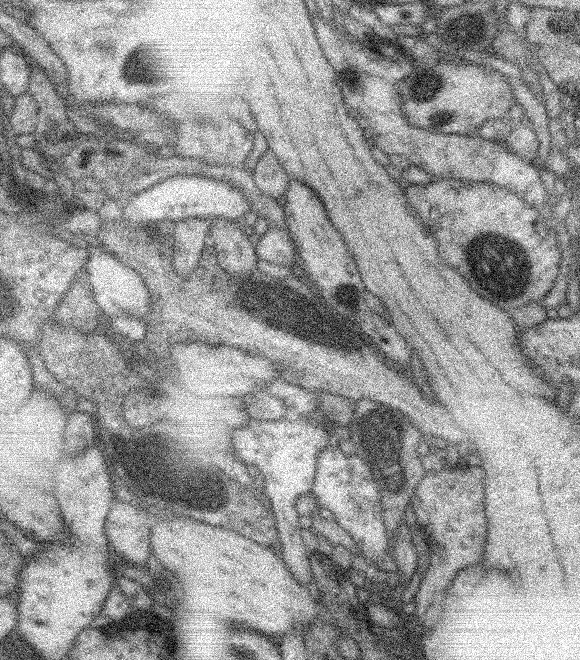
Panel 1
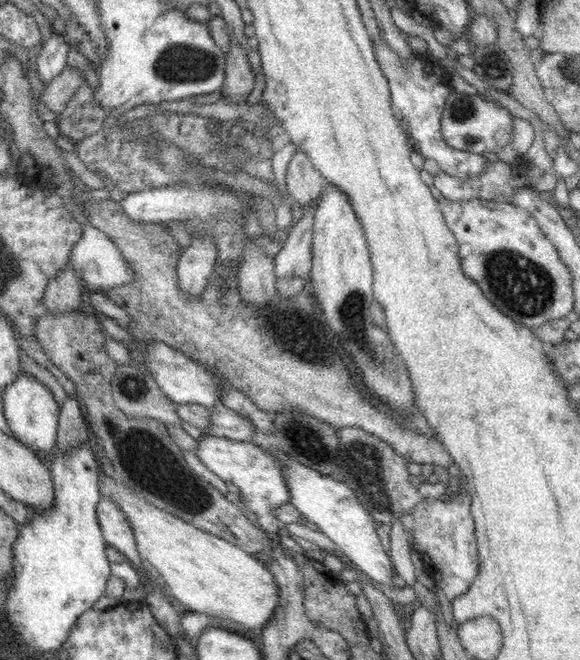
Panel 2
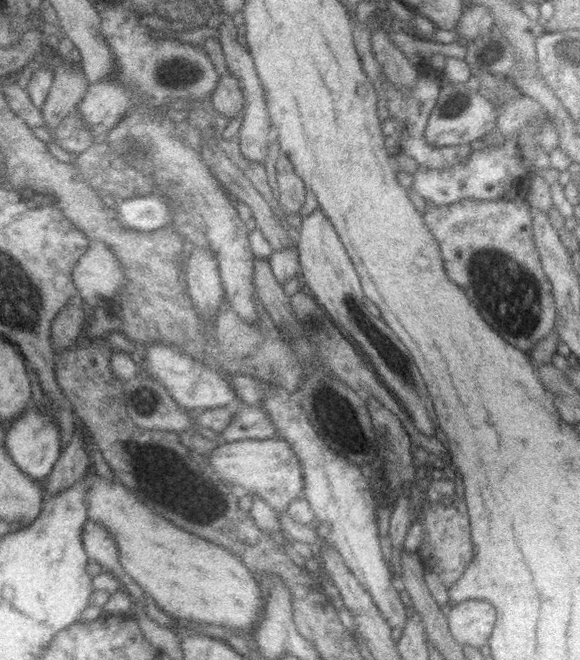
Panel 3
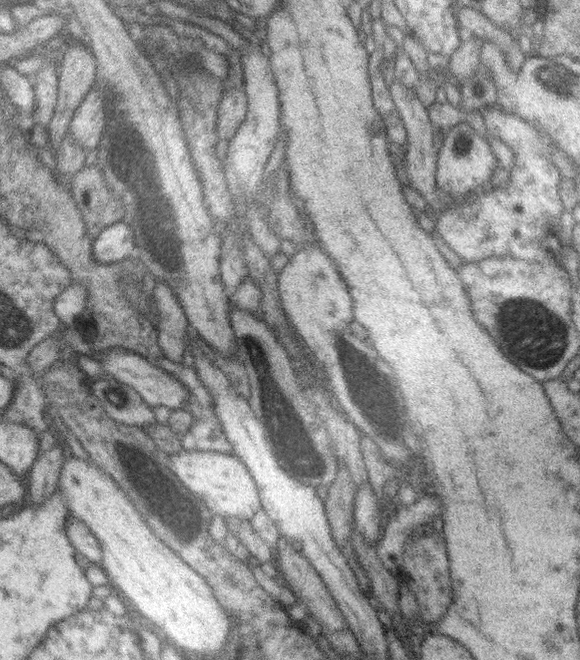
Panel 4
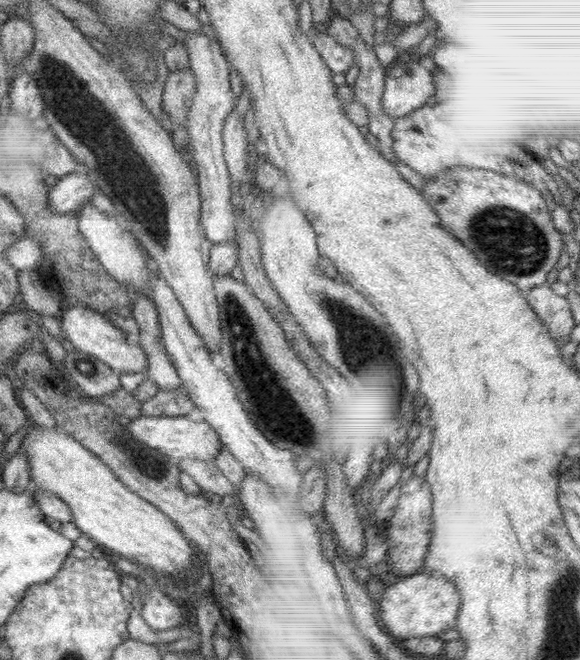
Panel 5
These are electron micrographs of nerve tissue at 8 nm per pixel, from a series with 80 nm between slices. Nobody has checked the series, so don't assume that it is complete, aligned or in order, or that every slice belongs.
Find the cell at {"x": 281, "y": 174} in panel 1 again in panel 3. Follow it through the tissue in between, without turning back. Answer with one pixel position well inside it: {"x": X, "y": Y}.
{"x": 291, "y": 192}

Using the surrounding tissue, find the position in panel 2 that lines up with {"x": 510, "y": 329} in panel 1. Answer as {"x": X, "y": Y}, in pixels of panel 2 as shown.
{"x": 523, "y": 345}

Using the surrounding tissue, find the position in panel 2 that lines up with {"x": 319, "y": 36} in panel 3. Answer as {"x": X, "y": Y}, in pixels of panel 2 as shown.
{"x": 332, "y": 26}

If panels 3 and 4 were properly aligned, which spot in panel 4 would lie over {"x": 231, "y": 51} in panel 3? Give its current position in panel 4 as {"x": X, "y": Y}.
{"x": 246, "y": 49}

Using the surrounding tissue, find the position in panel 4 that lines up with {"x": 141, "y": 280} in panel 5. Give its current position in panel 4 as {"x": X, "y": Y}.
{"x": 166, "y": 323}

